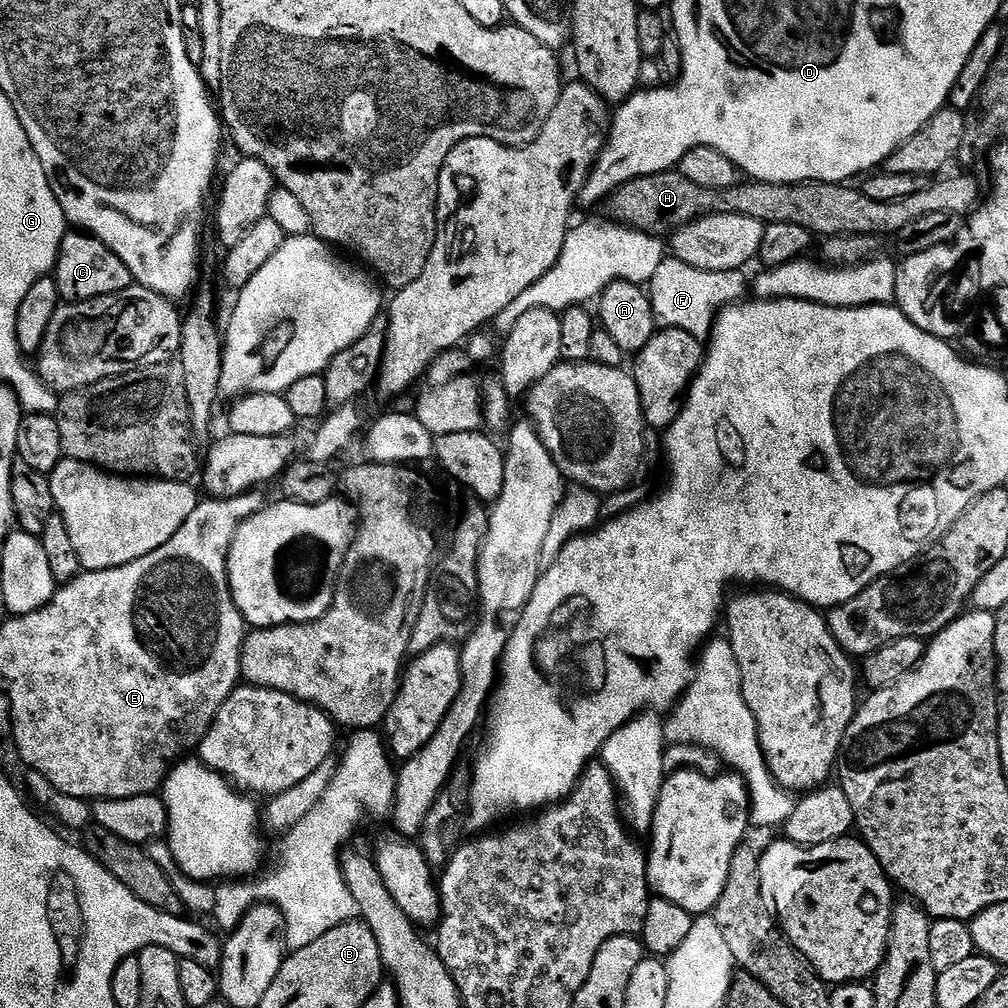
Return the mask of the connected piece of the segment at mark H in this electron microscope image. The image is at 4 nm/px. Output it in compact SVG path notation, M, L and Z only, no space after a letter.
M669 170L639 176L637 180L623 184L610 197L612 204L613 221L628 225L629 228L637 228L651 236L661 238L675 233L677 228L684 228L690 222L699 220L701 216L717 216L718 214L742 214L746 218L758 218L765 226L769 224L793 224L794 226L806 226L817 237L827 238L830 236L883 236L895 237L910 222L918 222L918 218L926 218L926 214L958 214L964 216L971 213L981 203L980 184L972 176L952 176L949 180L933 179L918 194L910 194L910 198L898 198L894 202L874 202L874 198L866 198L866 194L859 187L848 188L847 183L822 184L819 182L805 182L803 184L775 184L765 180L745 179L737 182L726 190L706 190L695 182L690 182L678 170Z

